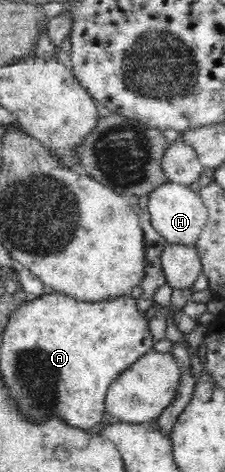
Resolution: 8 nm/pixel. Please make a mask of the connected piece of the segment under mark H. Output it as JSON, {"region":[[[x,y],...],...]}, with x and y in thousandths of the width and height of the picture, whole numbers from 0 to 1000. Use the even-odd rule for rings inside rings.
{"region":[[[733,386],[667,407],[658,439],[680,483],[760,517],[867,521],[924,468],[924,447],[884,411],[773,386]]]}

